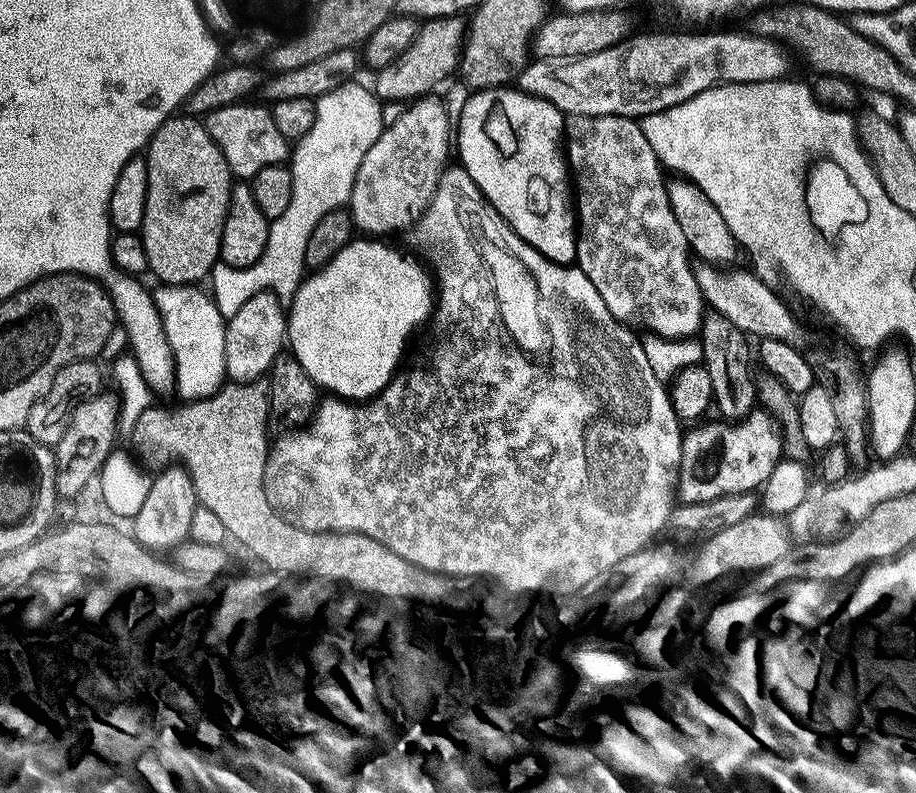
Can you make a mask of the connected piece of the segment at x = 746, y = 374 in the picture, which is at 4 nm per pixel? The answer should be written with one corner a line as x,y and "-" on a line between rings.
709,313
704,320
701,328
700,343
703,348
704,366
710,373
710,378
713,379
713,387
715,394
715,407
721,412
723,419
730,422
739,422
744,420
755,411
758,406
758,382
753,378
752,360
754,364
754,350
750,348
751,341
742,330
738,330
729,319
725,316
716,313

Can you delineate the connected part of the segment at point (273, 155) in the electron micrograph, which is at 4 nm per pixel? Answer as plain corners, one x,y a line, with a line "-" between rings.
245,102
234,107
224,107
212,112
206,118
206,127
215,144
223,152
233,177
251,182
266,166
288,164
290,160
290,142
282,136
267,107
255,108
255,103

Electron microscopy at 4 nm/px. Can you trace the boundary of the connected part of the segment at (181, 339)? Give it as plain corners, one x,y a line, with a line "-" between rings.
160,286
157,287
154,292
154,299
156,302
156,309
160,311
160,318
164,323
164,333
166,338
170,342
170,350
174,354
176,359
176,387
175,391
180,392
180,400
184,402
191,402
193,400
205,400
210,398
214,393
220,391
226,383
226,377
228,374
228,367
226,366
226,334
228,333
228,324
225,321
224,315
218,310
215,300
207,291
203,292
203,287
200,286

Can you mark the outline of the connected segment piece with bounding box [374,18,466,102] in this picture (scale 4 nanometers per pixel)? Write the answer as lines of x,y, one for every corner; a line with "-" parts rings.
449,18
446,20
429,20
423,25
414,38
414,46
402,54
402,58
393,66
393,68
381,68
380,76
374,83
374,91
381,101
388,100
408,100
406,102
415,102
421,97
429,97
437,90
436,84
443,80
448,80
453,75
457,75
460,65
462,49
466,39
466,24
460,18

